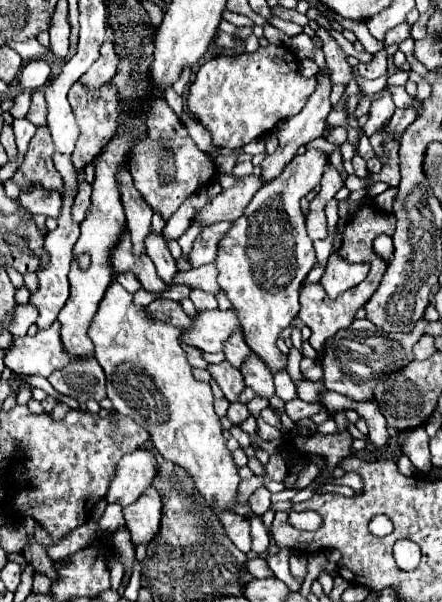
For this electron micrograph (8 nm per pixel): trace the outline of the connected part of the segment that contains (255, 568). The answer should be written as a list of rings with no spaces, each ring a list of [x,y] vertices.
[[[263,557],[249,559],[249,571],[253,571],[253,577],[257,577],[257,579],[263,579],[263,577],[273,577],[273,575],[275,575]]]

